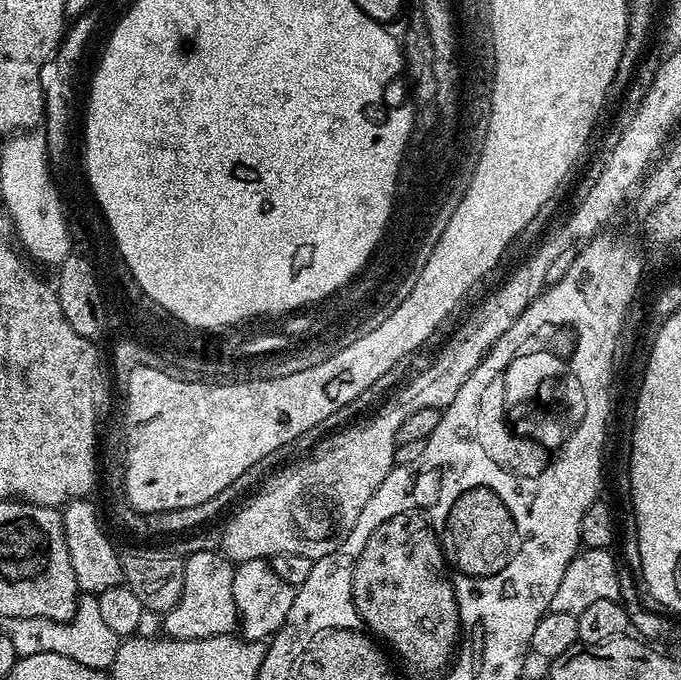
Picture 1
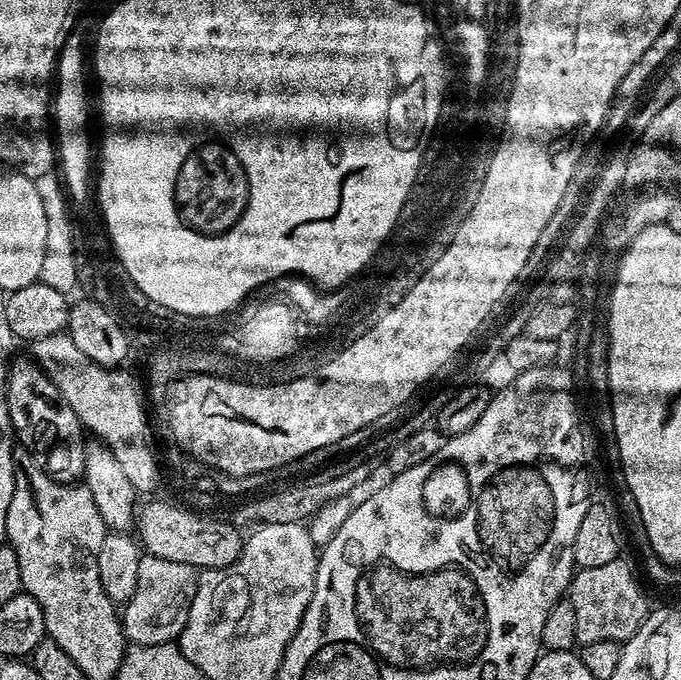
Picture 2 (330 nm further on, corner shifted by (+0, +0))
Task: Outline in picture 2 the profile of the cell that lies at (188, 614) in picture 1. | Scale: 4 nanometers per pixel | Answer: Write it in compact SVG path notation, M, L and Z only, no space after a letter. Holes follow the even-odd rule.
M147 554L138 562L138 590L122 608L124 635L133 645L158 646L173 643L182 634L196 593L197 569L182 562L166 562Z

